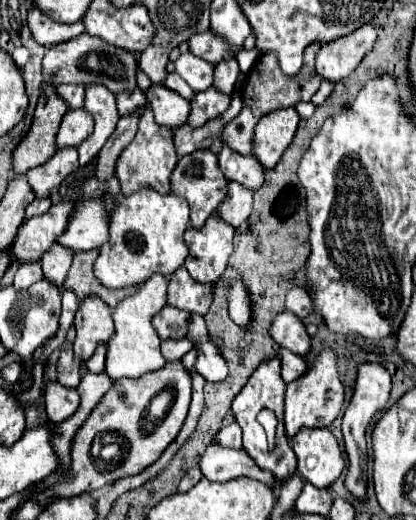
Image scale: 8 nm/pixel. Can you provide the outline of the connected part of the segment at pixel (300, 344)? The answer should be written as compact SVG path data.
M283 311L281 315L275 317L275 321L271 325L271 337L281 347L285 347L301 357L305 357L311 349L311 337L309 337L303 321L289 311Z

